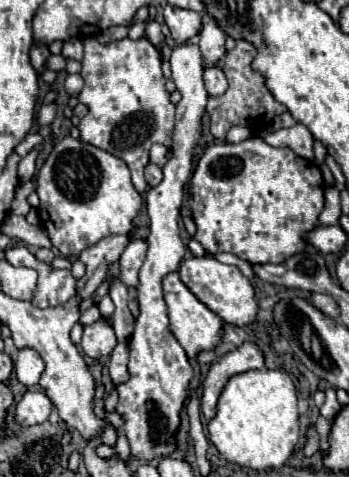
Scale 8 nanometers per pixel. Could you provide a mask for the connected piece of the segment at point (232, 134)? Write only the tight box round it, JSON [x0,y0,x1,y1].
[226,126,252,142]

